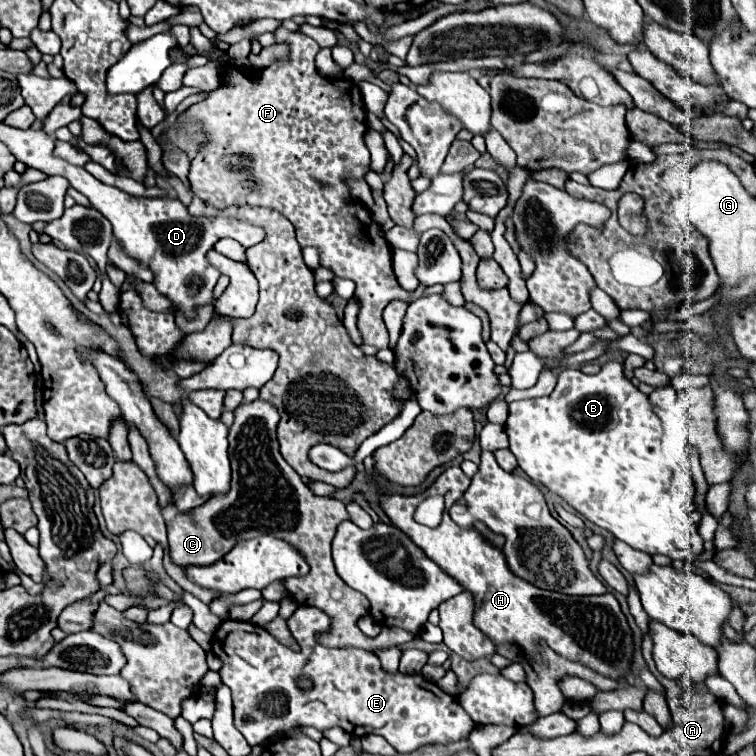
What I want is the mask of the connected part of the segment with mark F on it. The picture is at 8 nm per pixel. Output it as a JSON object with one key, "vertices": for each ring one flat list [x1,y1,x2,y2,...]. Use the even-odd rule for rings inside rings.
{"vertices":[[279,28,275,30,275,42,281,44,289,44,289,60,281,60,281,62,273,62,269,68,265,68,261,72,261,80,253,78,253,76,247,76,247,72,239,70,239,68,229,68,227,74,223,76,223,86,219,90,213,90,213,92,205,92,203,96,207,96,203,102,191,106,187,112,183,112,179,116,179,122,183,124,189,124,193,120,201,122,203,124,203,134,207,138,207,142,203,144,203,150,197,154,197,158,191,162,191,172,189,172,189,182,191,182,191,190,195,196,199,196,201,200,205,200,207,204,215,206,215,208,227,208,227,206,239,206,239,204,251,204,251,206,267,206,267,208,273,208,273,210,279,210,293,226,295,226,295,234,297,234,297,242,301,246,315,246,321,250,321,266,327,266,335,272,335,276,339,278,349,278,357,284,357,290,355,290,355,300,361,304,361,310,359,310,359,320,357,320,357,328,363,336,363,342,365,344,371,344,375,348,387,348,389,346,389,334,387,334,387,328,385,328,385,322,383,322,383,308,399,298,399,300,409,300,409,298,417,298,423,294,423,286,417,288,417,292,409,294,405,292,395,274,393,274,393,268,391,268,391,248,387,244,385,238,379,236,379,224,373,222,369,210,365,206,361,206,359,202,355,202,349,194,349,188,345,184,343,178,363,178,369,170,369,150,365,146,365,132,367,132,367,114,365,114,365,104,361,100,361,90,359,86,353,82,353,80,347,80,347,78,327,78,327,76,321,76,317,70,315,70,315,56,317,52,321,50,319,44,305,36,305,34,297,34,297,32,289,32,287,28],[239,156,243,156,243,160,247,160,247,168,231,168,231,164,235,164,235,160,239,160]]}

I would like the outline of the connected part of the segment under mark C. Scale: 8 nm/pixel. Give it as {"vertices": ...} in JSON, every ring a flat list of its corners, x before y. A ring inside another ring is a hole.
{"vertices":[[245,402,235,410,235,422,229,428,233,476,231,488,227,496,213,496,193,514,177,514,171,522,167,522,171,562,181,568,209,566,221,560,237,542,271,534,293,544,311,566,309,574,303,578,285,578,285,588,299,604,315,606,331,618,329,634,318,636,322,645,331,648,355,646,375,652,389,648,391,644,395,646,413,640,411,634,407,634,407,638,393,638,393,642,387,642,387,636,367,638,357,628,357,620,369,612,369,604,361,592,351,590,347,584,343,584,343,580,339,580,339,576,335,576,331,560,331,540,335,536,335,528,343,520,351,518,343,502,315,496,303,484,301,476,295,474,293,468,283,460,277,442,277,422,279,414,271,402]]}

